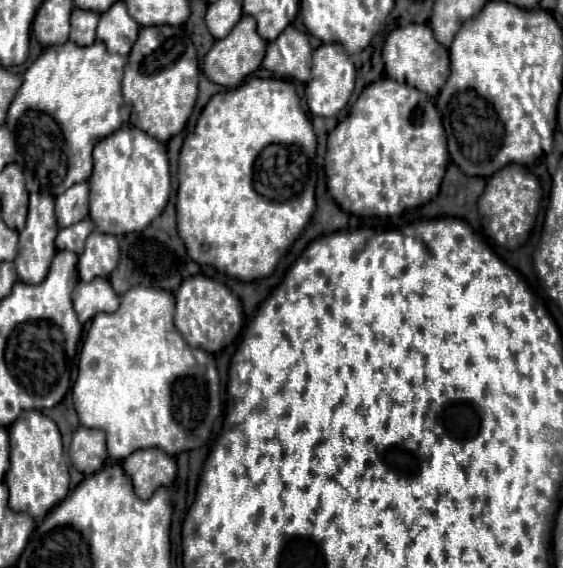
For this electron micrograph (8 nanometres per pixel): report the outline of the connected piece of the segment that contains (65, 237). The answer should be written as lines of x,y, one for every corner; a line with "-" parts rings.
82,219
80,223
76,223
72,227
60,229
58,237
56,237
56,247
80,255
84,249
84,241
92,229
94,229
94,223
90,219

